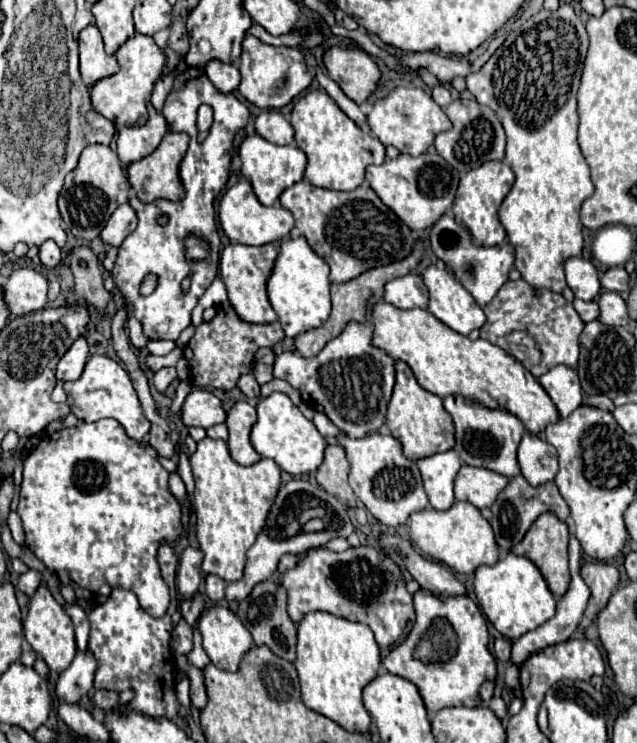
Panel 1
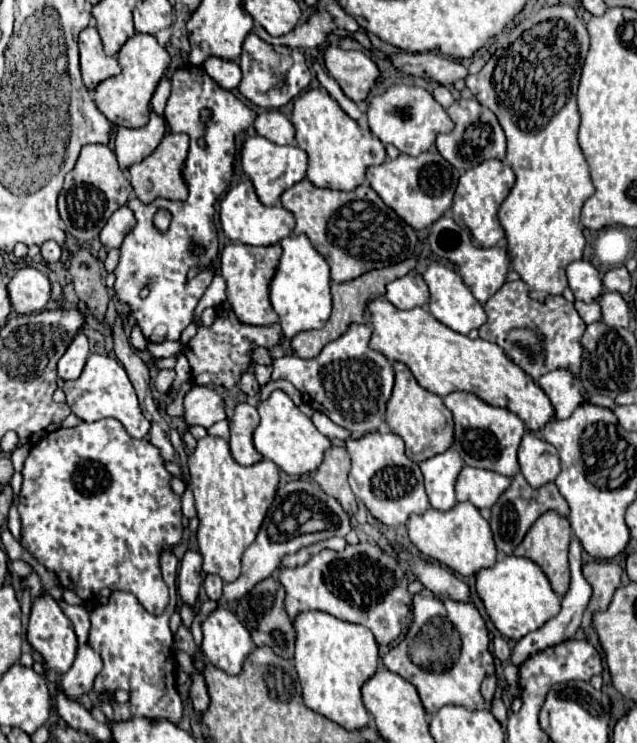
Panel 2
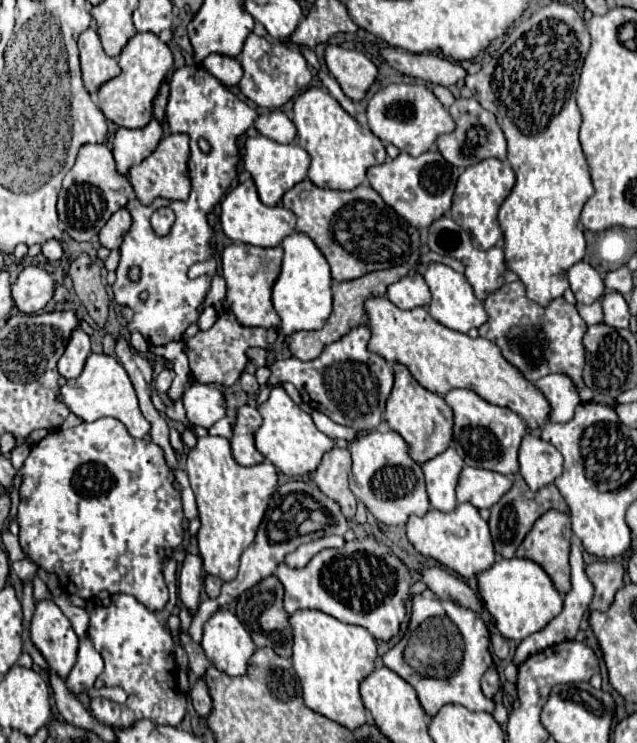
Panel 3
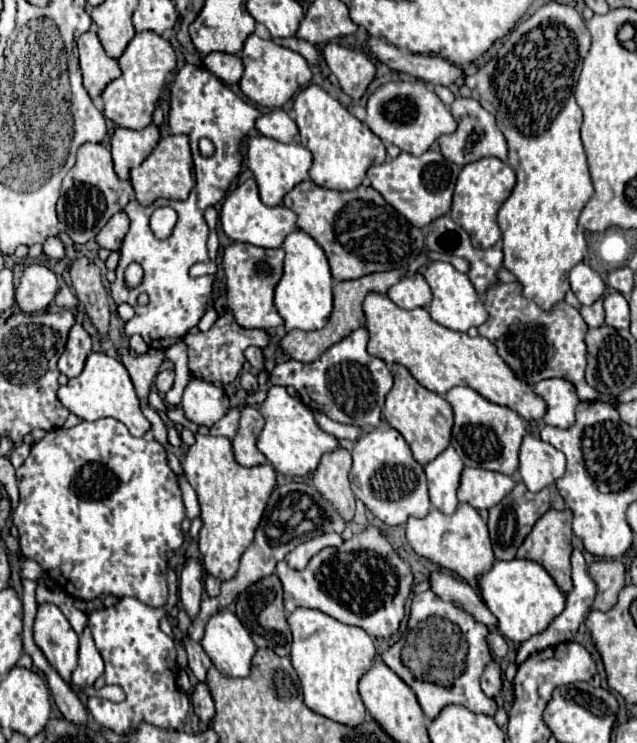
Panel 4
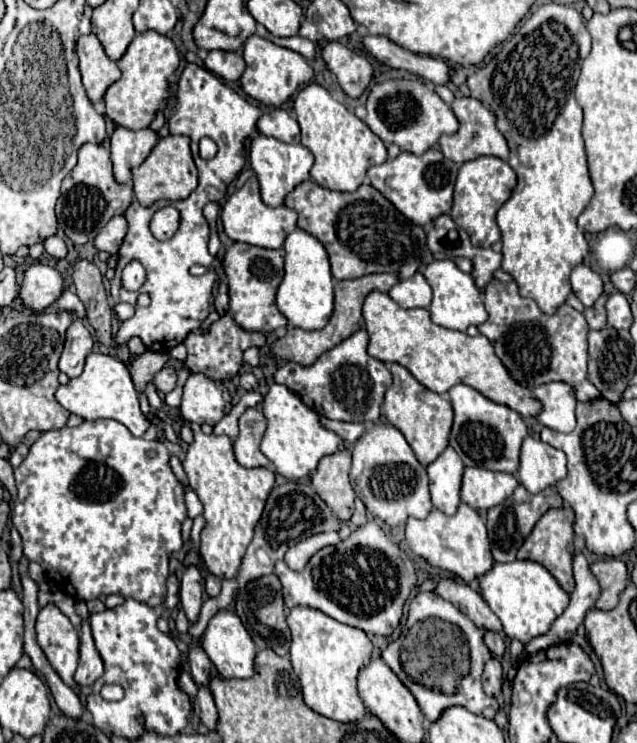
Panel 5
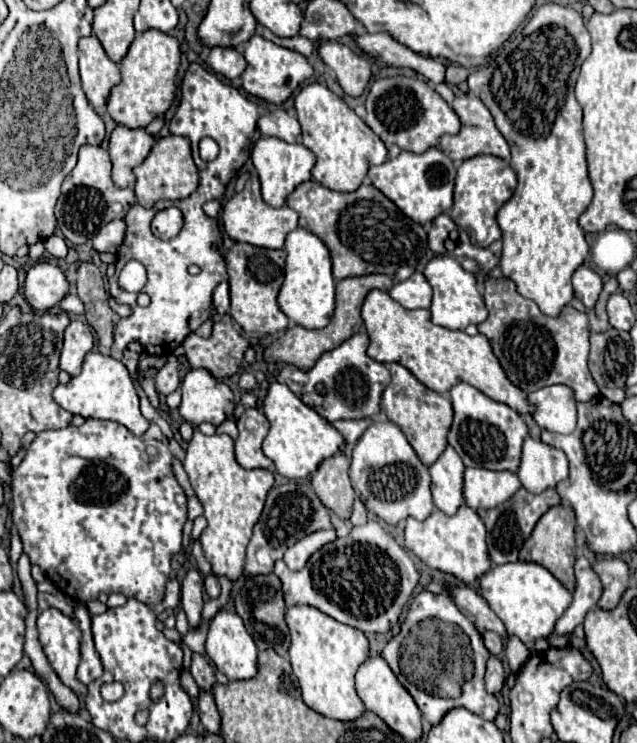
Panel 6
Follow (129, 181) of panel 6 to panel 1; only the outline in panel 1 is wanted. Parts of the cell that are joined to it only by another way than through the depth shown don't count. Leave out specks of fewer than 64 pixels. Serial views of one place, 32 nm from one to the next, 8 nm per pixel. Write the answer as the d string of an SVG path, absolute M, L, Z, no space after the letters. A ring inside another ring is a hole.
M148 104L148 112L150 112L150 118L144 126L118 130L118 150L116 152L118 152L122 166L128 166L152 154L168 130L164 116L156 112L152 104Z

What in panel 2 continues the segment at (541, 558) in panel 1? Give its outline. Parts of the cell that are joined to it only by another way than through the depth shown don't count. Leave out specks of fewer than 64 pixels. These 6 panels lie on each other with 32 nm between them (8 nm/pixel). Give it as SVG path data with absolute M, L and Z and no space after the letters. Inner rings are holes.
M550 510L546 514L542 514L534 526L530 528L530 532L526 534L526 538L522 540L522 544L516 548L516 556L524 556L530 558L532 562L540 564L540 568L544 568L544 574L548 576L554 592L558 596L564 596L568 586L570 586L570 570L568 570L568 546L570 546L570 522L566 516L560 516L558 512Z

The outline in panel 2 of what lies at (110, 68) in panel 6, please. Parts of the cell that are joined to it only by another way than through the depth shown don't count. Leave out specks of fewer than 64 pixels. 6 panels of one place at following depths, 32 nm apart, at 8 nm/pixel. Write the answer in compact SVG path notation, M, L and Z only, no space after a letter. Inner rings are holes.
M88 26L78 36L80 46L80 68L82 68L82 80L88 90L94 90L100 82L106 78L112 78L120 74L118 60L112 56L106 56L102 48L100 34L94 26Z

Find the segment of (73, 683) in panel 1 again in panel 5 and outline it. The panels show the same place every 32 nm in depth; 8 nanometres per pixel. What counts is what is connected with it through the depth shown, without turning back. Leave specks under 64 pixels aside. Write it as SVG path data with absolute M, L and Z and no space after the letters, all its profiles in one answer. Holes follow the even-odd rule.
M76 602L76 614L82 618L82 628L80 628L80 666L74 674L76 682L82 686L90 686L94 680L98 680L104 672L104 664L100 660L100 654L96 652L92 632L90 632L90 622L88 622L88 608L84 602Z

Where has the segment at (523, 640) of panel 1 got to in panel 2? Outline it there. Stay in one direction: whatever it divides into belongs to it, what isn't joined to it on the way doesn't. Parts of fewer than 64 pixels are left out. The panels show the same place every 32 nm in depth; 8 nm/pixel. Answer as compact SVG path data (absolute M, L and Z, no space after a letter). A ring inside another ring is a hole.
M572 538L572 544L570 544L570 570L572 570L572 582L570 582L570 590L566 592L566 596L562 598L562 610L558 612L558 616L554 616L552 620L548 620L548 624L544 624L544 628L536 630L536 632L530 632L528 636L524 636L520 642L516 642L514 646L514 652L512 652L512 664L514 666L520 666L528 656L548 648L548 646L556 646L564 640L570 640L574 638L576 630L580 628L580 622L582 622L582 614L590 602L590 596L592 596L592 586L586 582L584 574L582 574L582 546L576 538Z

